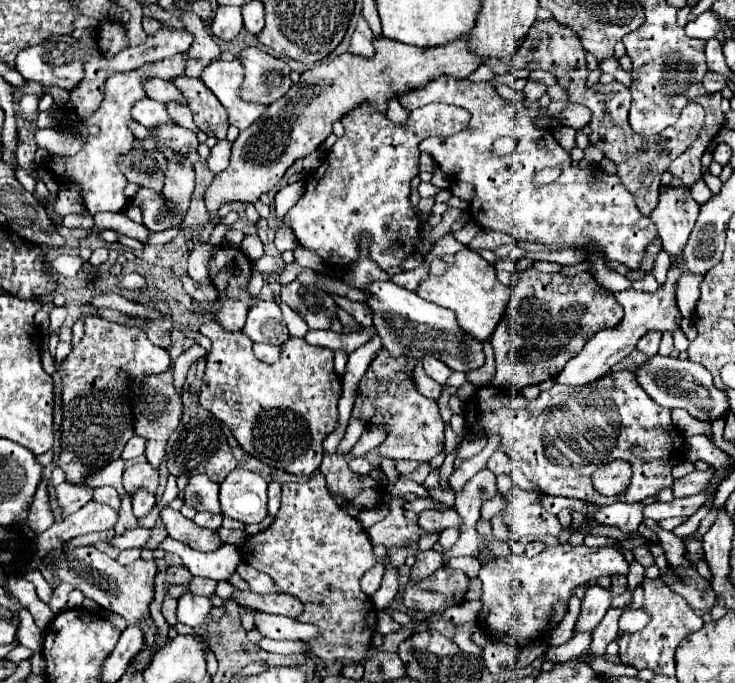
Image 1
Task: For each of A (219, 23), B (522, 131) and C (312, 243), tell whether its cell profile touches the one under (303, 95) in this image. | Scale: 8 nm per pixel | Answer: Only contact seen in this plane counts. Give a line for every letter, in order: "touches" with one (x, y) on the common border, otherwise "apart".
A: apart
B: touches (432, 79)
C: touches (362, 103)

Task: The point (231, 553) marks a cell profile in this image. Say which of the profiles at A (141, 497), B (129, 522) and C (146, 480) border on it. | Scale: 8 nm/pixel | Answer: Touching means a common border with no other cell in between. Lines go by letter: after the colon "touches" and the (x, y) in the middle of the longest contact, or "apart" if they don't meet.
A: apart
B: apart
C: apart

